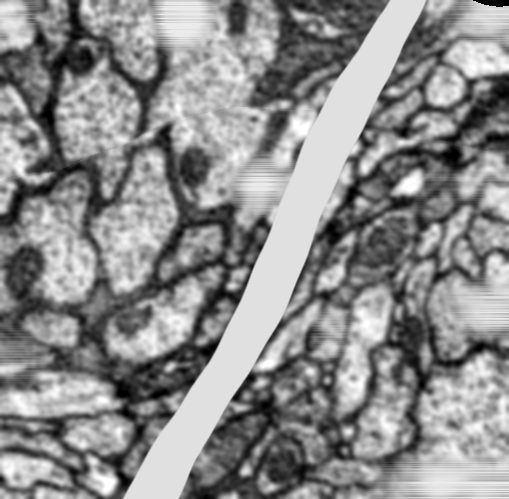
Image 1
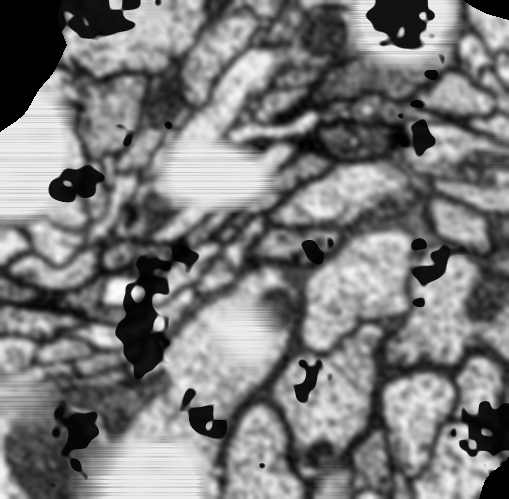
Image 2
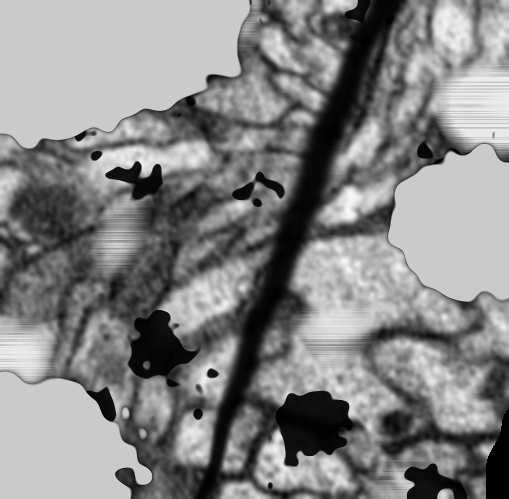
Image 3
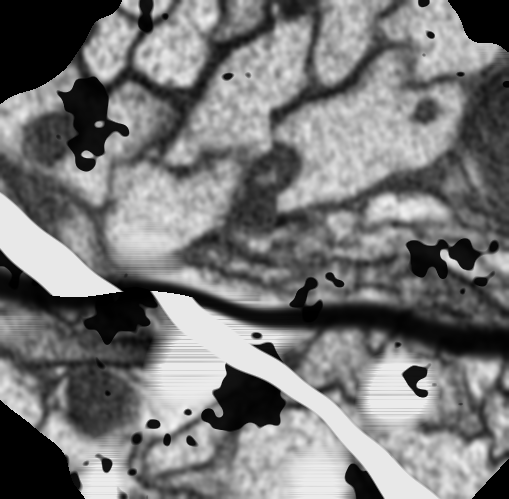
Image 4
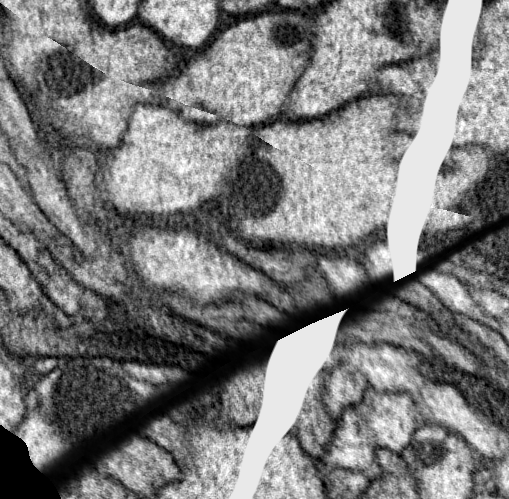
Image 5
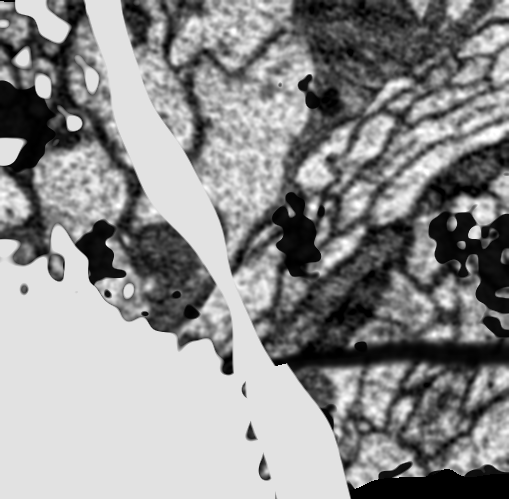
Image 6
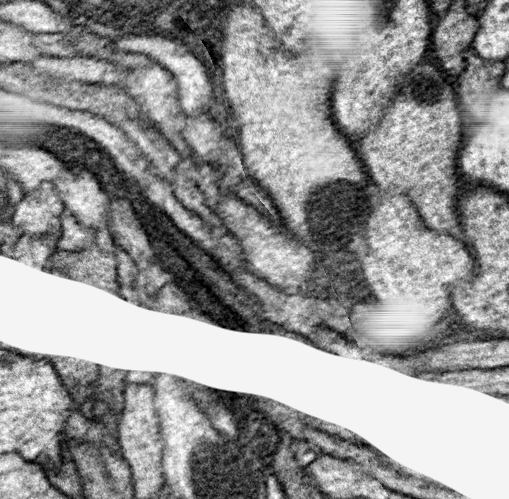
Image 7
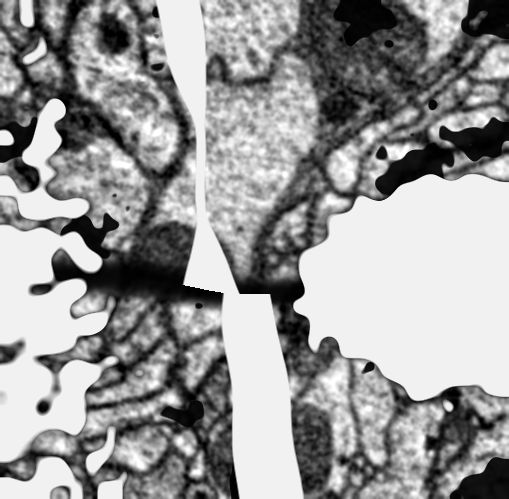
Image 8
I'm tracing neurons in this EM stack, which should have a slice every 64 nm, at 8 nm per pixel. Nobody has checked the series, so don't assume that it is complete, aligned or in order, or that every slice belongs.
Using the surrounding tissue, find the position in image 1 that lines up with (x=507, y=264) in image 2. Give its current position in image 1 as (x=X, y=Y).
(x=14, y=314)

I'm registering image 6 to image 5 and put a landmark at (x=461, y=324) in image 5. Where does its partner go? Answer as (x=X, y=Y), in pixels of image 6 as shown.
(x=462, y=116)

